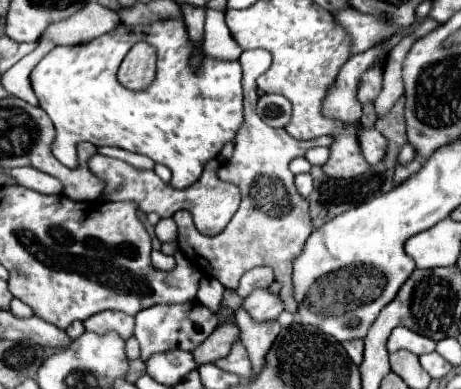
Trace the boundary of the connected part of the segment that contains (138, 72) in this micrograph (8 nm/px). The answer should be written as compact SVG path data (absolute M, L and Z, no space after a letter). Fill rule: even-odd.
M144 41L136 43L124 57L118 81L132 91L146 89L156 77L156 49Z

